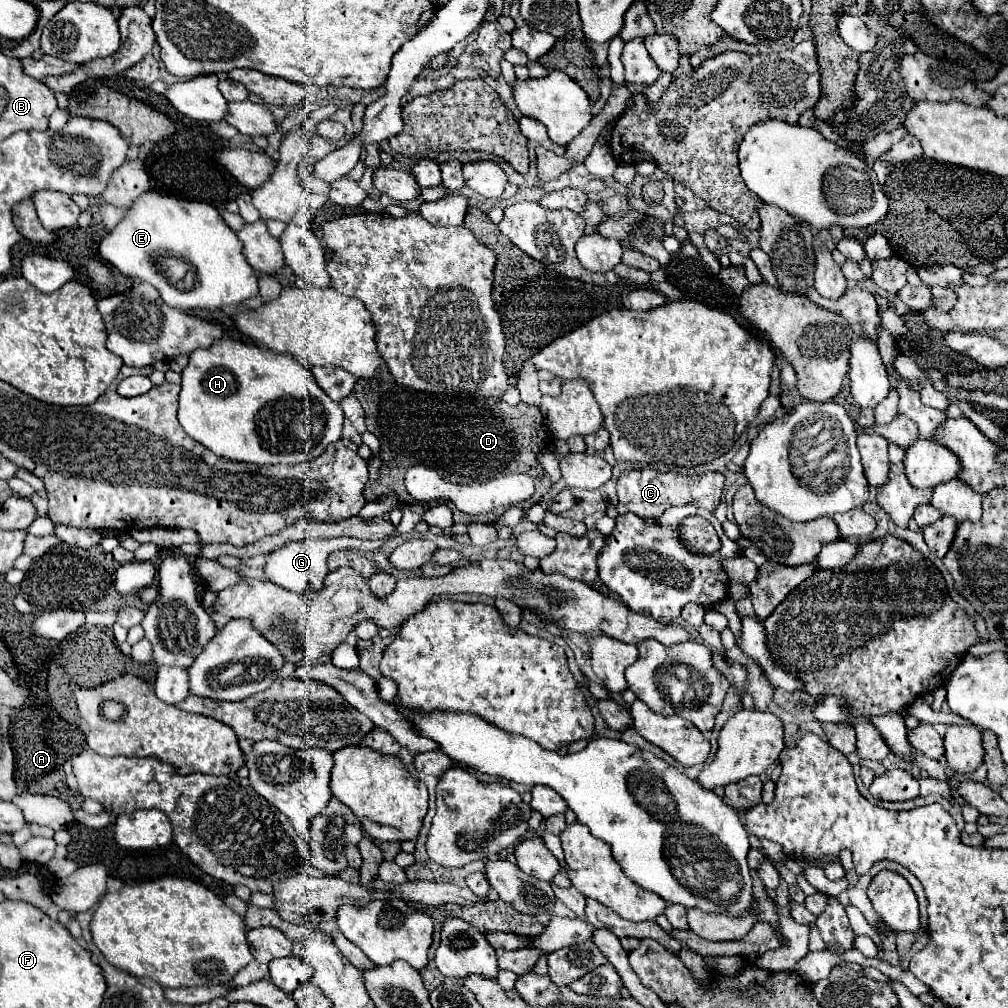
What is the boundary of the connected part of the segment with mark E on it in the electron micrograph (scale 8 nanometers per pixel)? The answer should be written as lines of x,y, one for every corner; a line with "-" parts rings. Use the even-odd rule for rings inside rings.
146,190
142,198
136,198
136,202
126,210
120,224
102,238
98,252
124,276
152,284
168,306
184,312
240,304
258,294
254,270
242,256
242,242
236,232
228,228
220,212
206,202
176,198
160,190
-
156,256
190,260
194,282
180,288
172,286
156,264

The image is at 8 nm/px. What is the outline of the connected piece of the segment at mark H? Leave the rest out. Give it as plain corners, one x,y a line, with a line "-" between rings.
220,338
210,348
190,354
190,362
182,372
178,420
188,436
218,456
256,466
292,466
316,460
342,436
344,412
340,404
332,402
332,398
328,398
328,394
324,394
324,390
316,384
314,374
304,364
296,362
296,358
290,354
280,354
232,338

